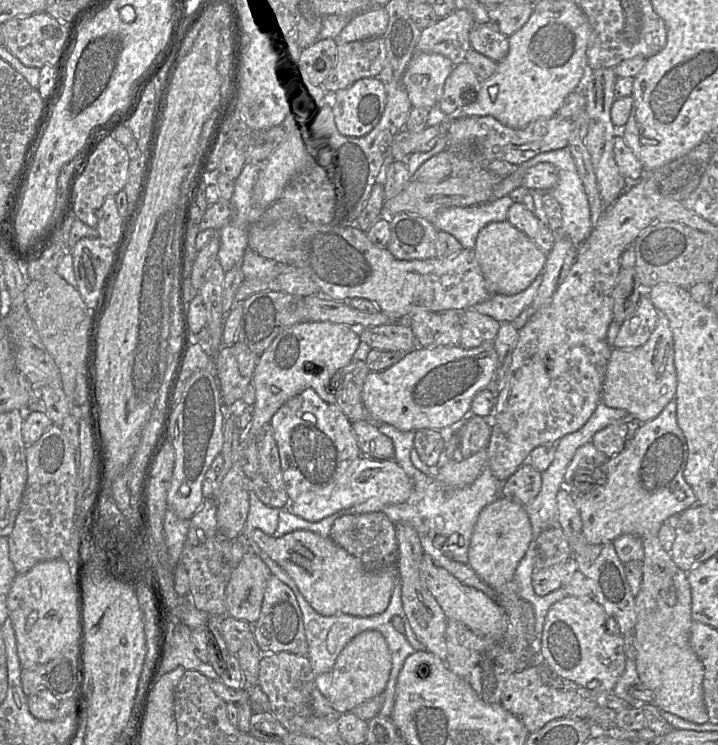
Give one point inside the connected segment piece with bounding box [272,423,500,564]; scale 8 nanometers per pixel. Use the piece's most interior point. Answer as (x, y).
(432, 508)

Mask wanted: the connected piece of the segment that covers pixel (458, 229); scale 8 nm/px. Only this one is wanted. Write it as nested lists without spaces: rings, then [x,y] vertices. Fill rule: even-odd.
[[[505,195],[497,200],[470,207],[446,208],[437,215],[432,223],[438,231],[444,231],[454,236],[463,248],[474,249],[480,230],[490,223],[507,220],[508,210],[513,203],[510,196]]]

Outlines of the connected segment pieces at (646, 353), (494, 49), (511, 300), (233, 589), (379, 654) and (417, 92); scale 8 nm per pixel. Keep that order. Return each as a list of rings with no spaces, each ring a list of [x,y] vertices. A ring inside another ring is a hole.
[[[659,313],[655,329],[642,346],[612,348],[603,381],[601,400],[606,406],[624,409],[641,423],[645,423],[662,412],[675,397],[676,390],[673,334],[667,316]]]
[[[474,23],[469,33],[471,49],[500,62],[509,52],[509,37],[494,30],[489,24]]]
[[[542,274],[524,291],[514,295],[492,293],[490,297],[472,308],[477,312],[488,315],[502,322],[513,322],[521,312],[529,307],[542,283]]]
[[[246,553],[232,570],[225,588],[227,615],[254,624],[261,612],[268,578],[272,575],[265,562],[254,553]]]
[[[376,630],[356,635],[343,649],[331,671],[331,686],[327,700],[338,714],[352,711],[367,700],[381,695],[392,668],[391,654],[384,636]]]
[[[415,53],[402,77],[403,84],[413,107],[432,108],[438,106],[442,97],[444,84],[454,68],[445,56],[434,53]]]

